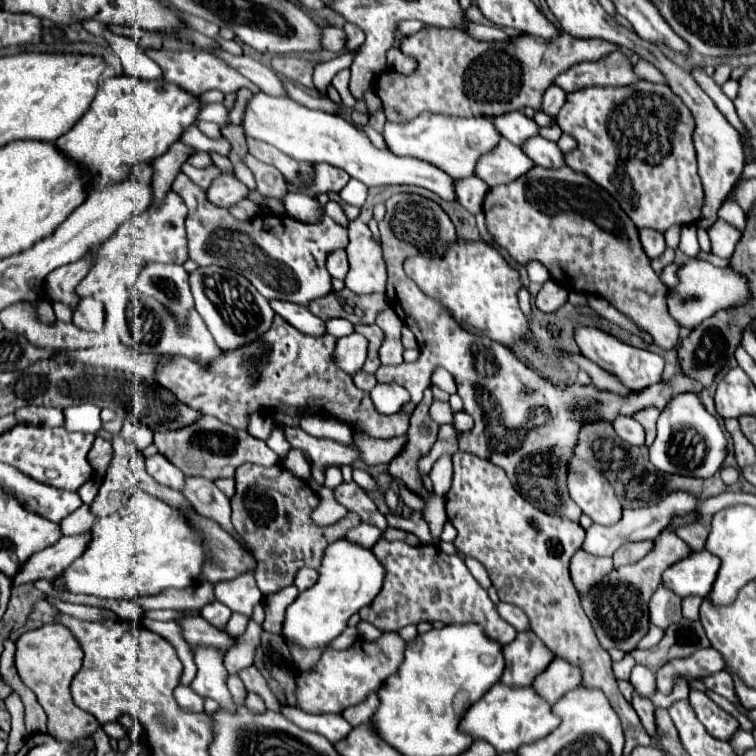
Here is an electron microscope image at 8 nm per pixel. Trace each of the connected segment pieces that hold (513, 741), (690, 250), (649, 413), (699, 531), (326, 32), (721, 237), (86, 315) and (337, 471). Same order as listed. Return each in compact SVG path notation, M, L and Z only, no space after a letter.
M498 682L476 704L470 706L460 722L460 730L464 734L470 734L472 740L486 740L496 748L498 754L504 754L514 752L522 744L534 744L536 740L548 736L558 726L558 722L560 720L552 714L550 704L536 696L530 686L508 688Z
M684 226L682 228L682 236L680 236L680 246L678 246L686 256L690 258L696 258L702 250L698 246L698 240L696 240L696 226Z
M646 408L646 410L640 410L634 414L634 418L644 426L646 430L646 446L650 446L656 438L656 420L658 420L658 410L656 408Z
M692 522L692 524L686 524L686 526L680 526L676 530L676 534L692 548L692 550L702 550L704 548L704 542L708 538L708 528L700 522Z
M334 26L322 28L322 48L324 48L324 50L342 52L342 50L344 50L344 40L346 40L344 30L334 28Z
M724 220L714 222L714 226L710 226L710 230L708 230L708 236L712 242L712 254L716 254L720 258L730 258L736 242L740 240L740 232L734 226L726 224Z
M82 298L74 310L72 322L82 330L100 332L104 328L104 304L94 298Z
M332 466L332 468L328 468L325 472L325 482L324 485L329 488L336 488L342 483L342 473L340 468L336 468L336 466Z

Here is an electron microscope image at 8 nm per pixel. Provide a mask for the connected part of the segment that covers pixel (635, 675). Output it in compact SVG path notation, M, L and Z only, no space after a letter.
M636 664L632 668L632 676L630 676L630 682L632 686L642 694L642 696L652 696L656 692L656 678L654 674L642 666L642 664Z

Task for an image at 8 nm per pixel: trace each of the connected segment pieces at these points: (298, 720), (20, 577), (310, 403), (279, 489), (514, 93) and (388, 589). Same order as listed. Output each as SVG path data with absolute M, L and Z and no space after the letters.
M286 704L280 706L280 712L296 726L308 732L318 732L332 744L346 738L348 732L352 730L352 726L342 718L342 714L306 714L304 710L298 710L298 706L286 706Z
M90 532L80 536L62 536L54 546L36 552L20 566L18 574L14 574L12 584L28 584L36 580L54 580L60 576L86 548L90 542Z
M276 314L272 328L264 336L244 348L224 352L208 368L182 356L168 356L160 368L160 378L156 380L172 390L182 402L202 414L216 416L234 428L246 428L246 418L252 412L268 414L278 404L290 404L296 406L300 414L332 414L352 428L366 430L368 436L394 438L406 434L410 416L378 414L372 406L370 394L358 390L352 376L332 364L334 344L334 336L302 334Z
M242 464L236 470L236 494L232 496L232 524L236 532L248 542L256 556L256 584L264 596L290 586L300 568L318 568L322 564L322 554L328 544L344 538L350 528L360 524L358 514L350 512L338 524L314 526L310 522L310 512L318 506L318 496L304 482L294 478L280 464L272 468Z
M426 28L420 30L408 38L400 40L400 50L404 46L404 54L412 56L418 66L412 74L398 74L396 70L384 70L376 80L376 94L380 96L386 112L388 122L406 122L410 118L416 118L422 112L434 112L434 114L446 114L456 118L470 118L470 116L502 116L506 112L514 112L520 108L534 108L536 112L542 110L542 94L546 88L554 82L554 78L562 72L566 72L570 66L582 62L582 60L598 60L606 54L610 54L616 46L602 40L602 38L574 38L568 34L560 34L550 44L544 44L546 50L542 54L542 60L536 68L528 68L520 62L516 56L514 46L508 42L496 44L496 42L478 42L466 36L466 32L456 28Z
M380 538L374 546L372 546L374 556L382 562L384 570L386 570L386 578L382 584L382 590L376 594L374 602L370 606L364 606L360 610L360 618L374 624L378 630L400 630L406 624L418 624L418 622L444 622L444 624L478 624L484 628L486 636L498 644L510 644L516 638L516 630L500 618L500 614L496 612L494 602L488 596L488 590L482 588L476 578L470 574L470 570L466 568L464 560L458 554L444 554L444 552L430 552L428 556L424 556L420 552L420 548L408 546L406 542L388 542L384 538Z

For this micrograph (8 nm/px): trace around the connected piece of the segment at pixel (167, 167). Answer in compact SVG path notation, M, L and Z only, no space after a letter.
M174 142L174 146L170 146L166 150L166 154L158 156L150 164L152 170L154 170L154 174L152 174L152 186L150 186L152 188L152 204L160 202L168 194L168 190L170 190L176 174L180 172L182 162L186 162L186 158L192 152L194 150L188 148L188 146L184 146L182 142Z

